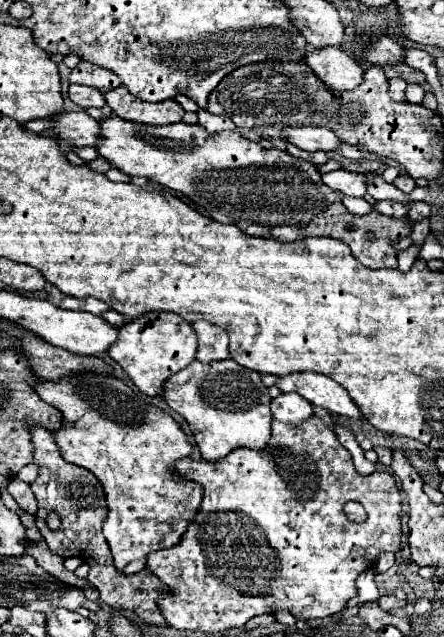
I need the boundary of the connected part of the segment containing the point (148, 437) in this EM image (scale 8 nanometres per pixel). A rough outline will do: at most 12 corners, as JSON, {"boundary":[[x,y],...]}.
{"boundary":[[112,374],[32,388],[62,458],[104,488],[116,570],[176,546],[200,508],[174,418]]}

